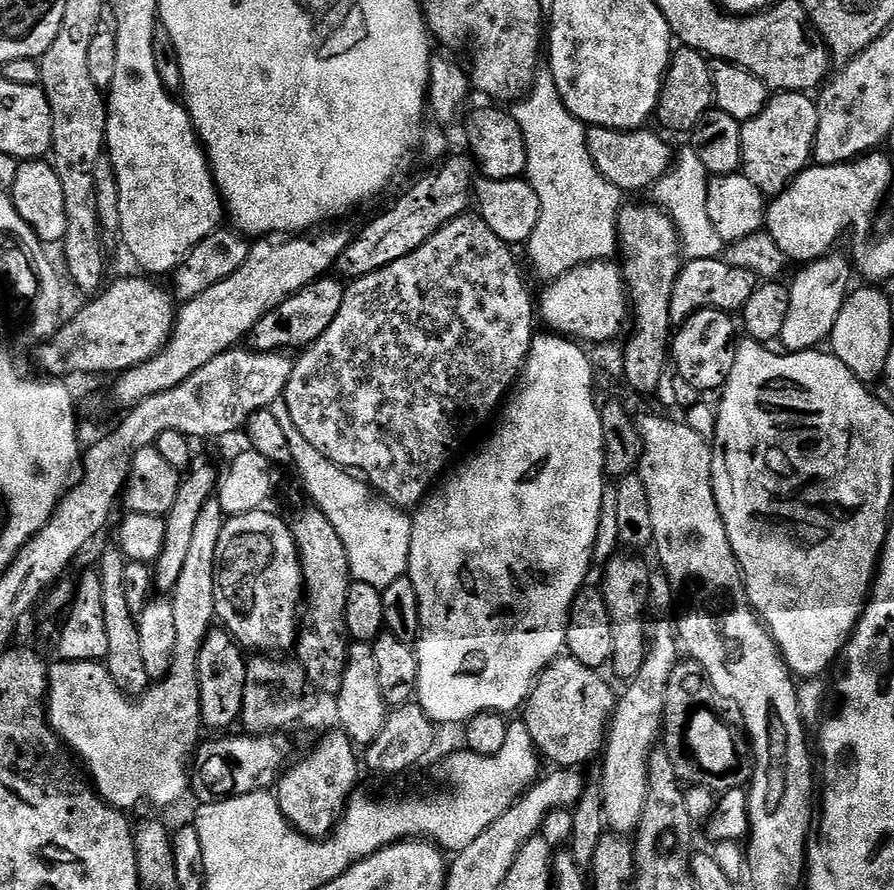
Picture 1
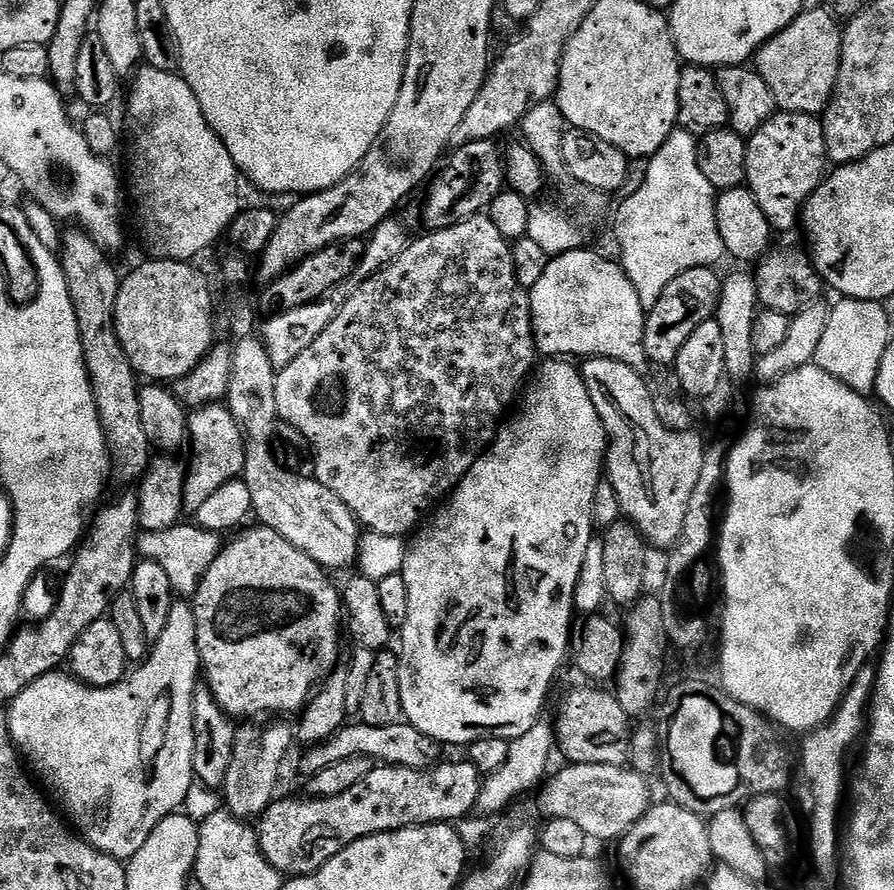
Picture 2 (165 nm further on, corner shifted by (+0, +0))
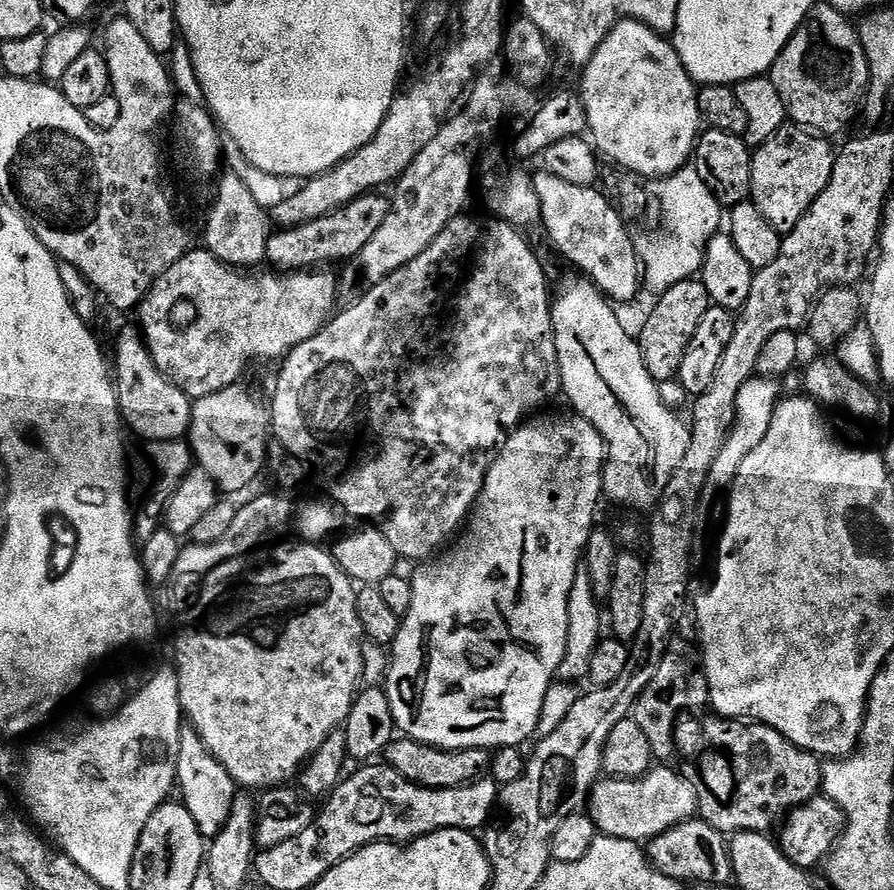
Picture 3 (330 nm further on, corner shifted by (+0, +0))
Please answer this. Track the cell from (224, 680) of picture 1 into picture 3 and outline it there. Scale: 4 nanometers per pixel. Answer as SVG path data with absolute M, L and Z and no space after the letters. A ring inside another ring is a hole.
M199 742L181 743L180 757L178 758L178 774L176 775L176 788L179 799L184 808L190 810L190 818L194 818L194 826L204 835L205 841L211 842L226 822L230 822L230 810L234 810L234 802L238 795L238 785L234 777L210 754L210 750Z

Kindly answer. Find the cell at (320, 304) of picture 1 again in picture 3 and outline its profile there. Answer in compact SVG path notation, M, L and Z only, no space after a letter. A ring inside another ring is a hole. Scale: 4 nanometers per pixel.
M384 194L360 196L344 208L331 212L302 226L273 231L266 246L266 260L277 273L307 272L320 270L325 266L336 266L339 260L355 261L361 250L374 238L374 233L382 222L386 222L386 214L392 209L391 199Z

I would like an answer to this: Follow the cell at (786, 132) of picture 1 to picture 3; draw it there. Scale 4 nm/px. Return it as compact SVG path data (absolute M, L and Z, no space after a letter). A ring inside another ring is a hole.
M785 126L752 157L751 203L758 206L762 218L781 234L787 234L802 222L810 206L826 190L836 165L837 153L832 152L829 141L823 135L813 134L799 126Z

